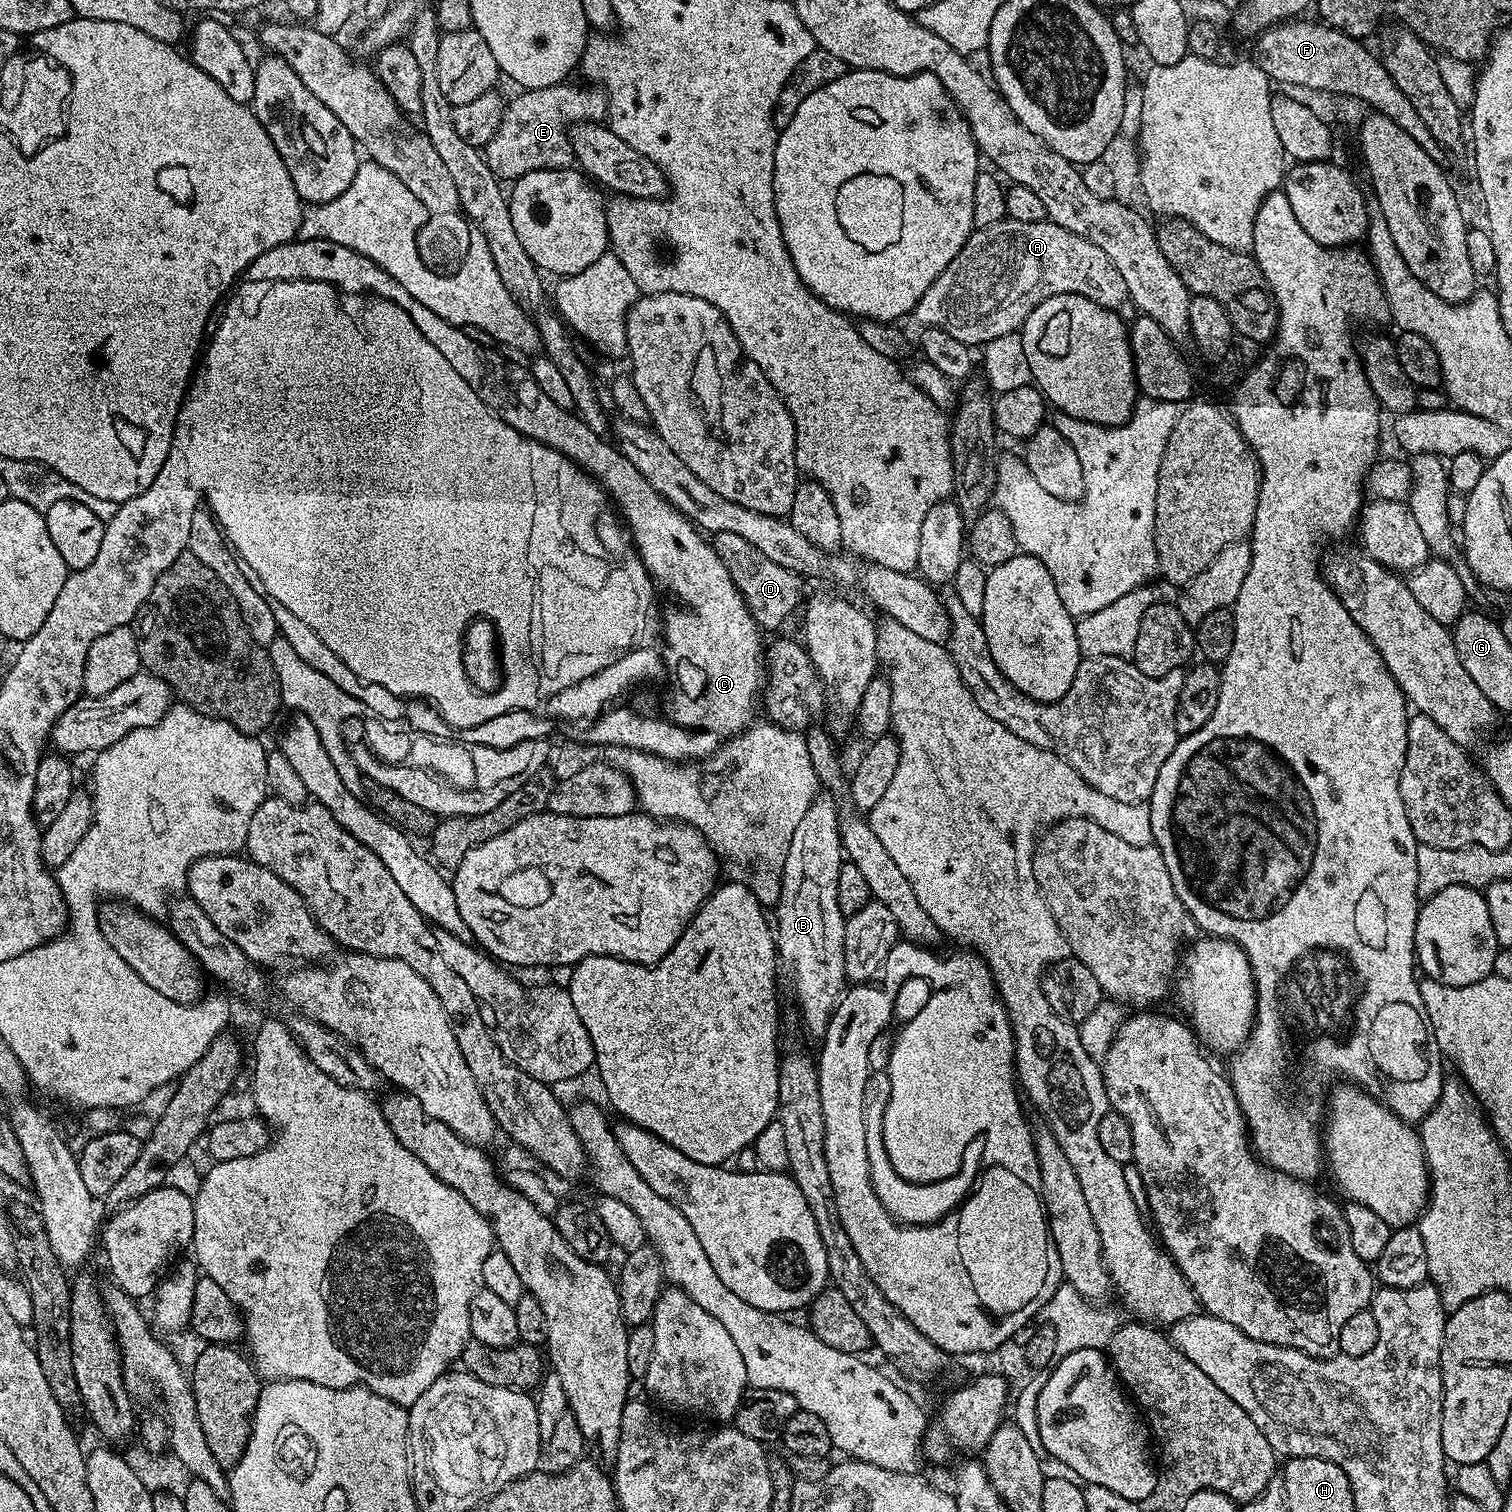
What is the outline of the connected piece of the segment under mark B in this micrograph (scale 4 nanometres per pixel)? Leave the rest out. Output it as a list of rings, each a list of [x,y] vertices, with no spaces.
[[[818,794],[810,802],[810,806],[806,810],[806,814],[802,814],[802,822],[798,822],[798,826],[794,829],[794,838],[790,838],[790,850],[786,854],[786,866],[782,870],[782,878],[780,879],[780,897],[774,906],[776,912],[776,920],[774,916],[774,935],[776,937],[776,951],[779,959],[788,963],[788,968],[792,971],[792,988],[796,991],[796,1000],[800,1003],[800,1016],[804,1019],[804,1024],[808,1027],[808,1032],[816,1038],[823,1037],[824,1031],[828,1029],[828,1023],[832,1017],[832,1010],[836,1006],[838,997],[845,991],[846,977],[844,974],[844,921],[845,916],[838,906],[838,870],[840,865],[845,863],[846,857],[844,849],[840,846],[840,816],[838,813],[837,801],[832,801],[833,797],[828,794]]]

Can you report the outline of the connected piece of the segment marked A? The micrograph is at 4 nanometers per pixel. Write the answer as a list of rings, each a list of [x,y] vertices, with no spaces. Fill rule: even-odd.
[[[1005,218],[994,222],[994,226],[972,231],[967,242],[954,254],[950,266],[946,266],[946,270],[934,278],[930,290],[922,294],[915,306],[914,317],[924,328],[946,330],[946,334],[958,342],[983,346],[994,338],[1002,338],[1002,334],[1016,332],[1023,325],[1024,319],[1032,313],[1034,306],[1058,294],[1078,294],[1109,310],[1119,309],[1119,304],[1128,300],[1122,274],[1114,270],[1110,258],[1106,258],[1106,254],[1102,254],[1094,242],[1086,242],[1086,238],[1047,218],[1042,222],[1018,222]]]

